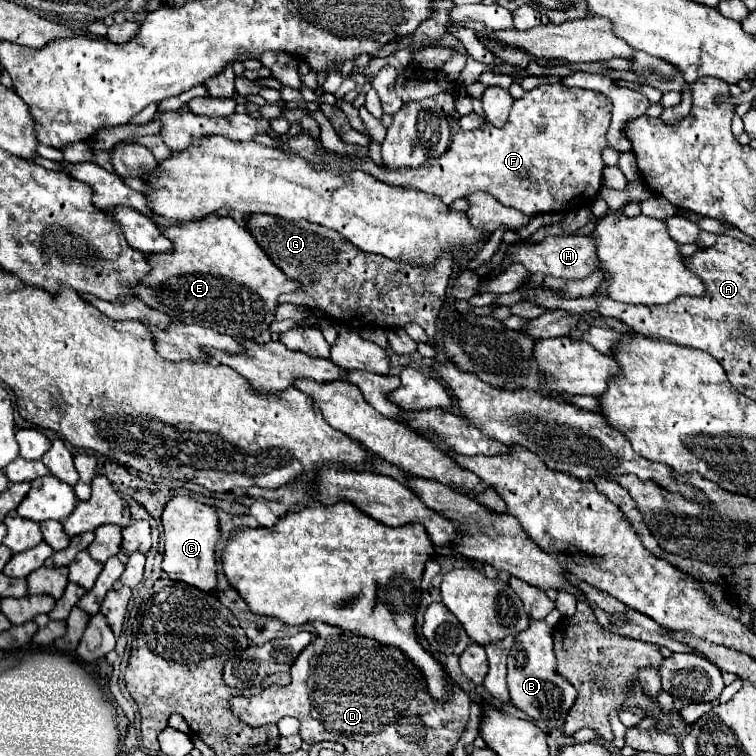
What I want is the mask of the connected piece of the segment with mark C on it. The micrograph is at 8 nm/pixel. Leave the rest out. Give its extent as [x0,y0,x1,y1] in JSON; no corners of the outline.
[162,496,220,590]

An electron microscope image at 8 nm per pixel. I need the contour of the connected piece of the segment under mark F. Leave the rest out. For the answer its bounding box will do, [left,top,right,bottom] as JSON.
[286,82,612,216]

